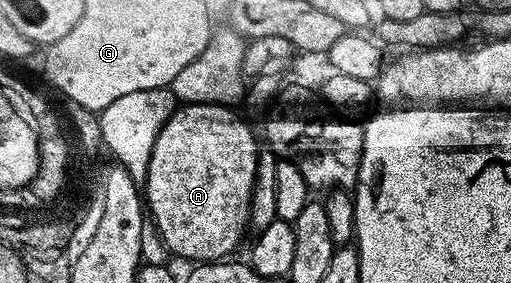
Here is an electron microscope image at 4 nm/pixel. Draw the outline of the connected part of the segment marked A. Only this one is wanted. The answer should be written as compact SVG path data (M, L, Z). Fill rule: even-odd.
M189 103L176 109L168 117L168 121L160 133L157 134L152 156L149 157L147 180L145 182L145 207L154 222L156 230L159 232L160 238L163 239L165 247L172 256L180 255L183 259L195 259L191 261L226 260L230 256L227 254L242 241L243 230L248 230L251 217L251 194L255 188L255 170L257 169L261 147L260 144L255 144L255 135L247 128L246 121L238 119L231 110L230 106L221 103Z

